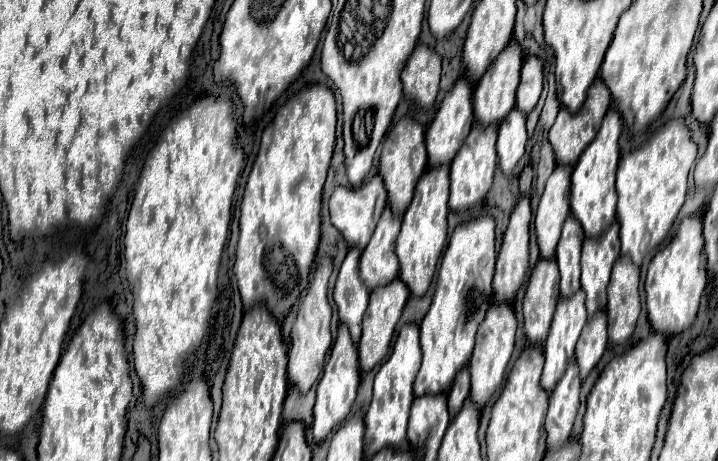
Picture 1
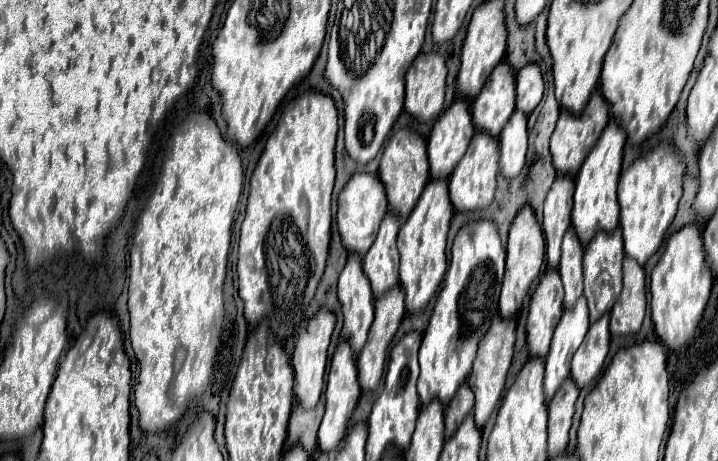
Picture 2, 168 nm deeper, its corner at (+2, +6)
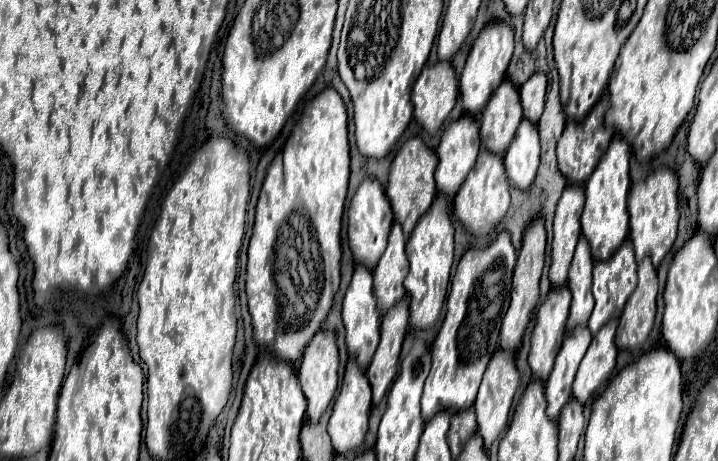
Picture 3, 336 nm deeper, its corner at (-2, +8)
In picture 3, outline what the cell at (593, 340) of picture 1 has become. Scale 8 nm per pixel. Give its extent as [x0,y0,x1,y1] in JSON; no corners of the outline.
[574,318,618,402]

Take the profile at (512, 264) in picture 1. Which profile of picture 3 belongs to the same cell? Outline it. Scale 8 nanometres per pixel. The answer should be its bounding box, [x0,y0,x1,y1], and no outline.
[500,218,546,352]

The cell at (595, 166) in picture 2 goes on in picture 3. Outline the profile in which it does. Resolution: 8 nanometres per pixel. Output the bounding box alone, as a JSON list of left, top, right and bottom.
[582,138,630,260]

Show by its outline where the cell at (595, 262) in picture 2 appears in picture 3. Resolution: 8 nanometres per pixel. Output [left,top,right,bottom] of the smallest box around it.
[588,238,636,336]

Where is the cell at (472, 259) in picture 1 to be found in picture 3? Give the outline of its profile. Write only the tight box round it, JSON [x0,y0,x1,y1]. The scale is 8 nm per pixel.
[420,230,516,420]

